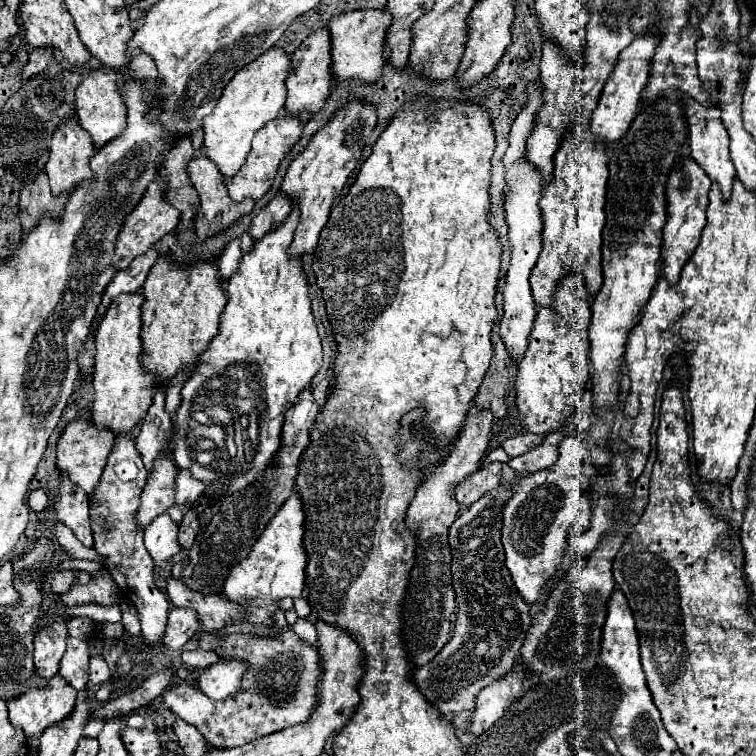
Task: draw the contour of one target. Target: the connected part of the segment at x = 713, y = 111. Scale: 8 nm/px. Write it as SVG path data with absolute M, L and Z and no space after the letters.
M684 96L682 98L682 106L684 106L684 114L686 114L686 120L688 120L688 132L690 132L690 156L698 162L698 166L712 178L712 182L718 182L720 184L720 190L722 190L722 196L724 198L730 198L730 192L732 192L732 182L734 182L734 176L736 176L736 170L734 170L734 164L730 160L730 154L728 154L728 144L730 144L730 138L728 138L728 132L720 120L720 110L718 108L708 108L708 106L702 106L700 102L696 100L690 100L690 96Z

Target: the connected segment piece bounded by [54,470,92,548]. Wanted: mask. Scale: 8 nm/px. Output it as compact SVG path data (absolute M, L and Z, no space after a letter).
M60 470L60 494L56 498L54 512L56 512L56 520L66 524L84 546L92 548L92 528L88 520L88 512L90 512L88 494L84 490L78 490L78 486L74 486L70 478L62 474L62 470Z

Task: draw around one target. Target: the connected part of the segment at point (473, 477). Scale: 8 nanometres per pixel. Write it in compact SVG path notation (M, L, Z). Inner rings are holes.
M490 462L488 466L480 468L471 474L466 480L458 482L456 486L456 500L462 508L468 508L474 504L482 494L490 492L500 480L500 462Z

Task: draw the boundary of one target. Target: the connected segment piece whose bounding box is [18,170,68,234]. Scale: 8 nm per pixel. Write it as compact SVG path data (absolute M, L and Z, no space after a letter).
M40 170L38 176L32 182L28 182L20 192L18 218L22 222L22 232L28 234L32 230L32 226L36 226L40 216L46 212L60 216L66 200L68 200L68 194L58 194L58 196L52 194L48 176L44 170Z

